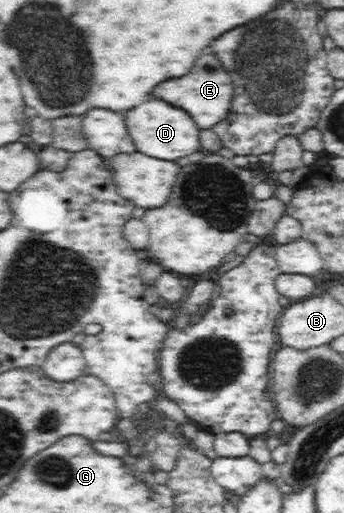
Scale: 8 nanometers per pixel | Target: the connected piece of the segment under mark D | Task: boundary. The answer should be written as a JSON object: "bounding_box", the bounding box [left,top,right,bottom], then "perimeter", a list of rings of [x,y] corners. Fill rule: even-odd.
{"bounding_box":[123,99,202,161],"perimeter":[[[150,99],[123,114],[128,134],[133,138],[136,148],[149,157],[175,161],[185,155],[202,151],[199,149],[201,129],[184,109],[160,99]]]}

